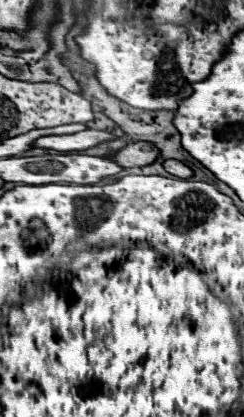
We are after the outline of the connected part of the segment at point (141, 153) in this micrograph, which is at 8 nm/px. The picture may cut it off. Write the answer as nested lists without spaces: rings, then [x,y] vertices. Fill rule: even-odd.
[[[132,142],[126,148],[122,148],[120,152],[116,152],[114,160],[124,168],[148,166],[158,158],[158,154],[160,154],[160,150],[150,142]]]

